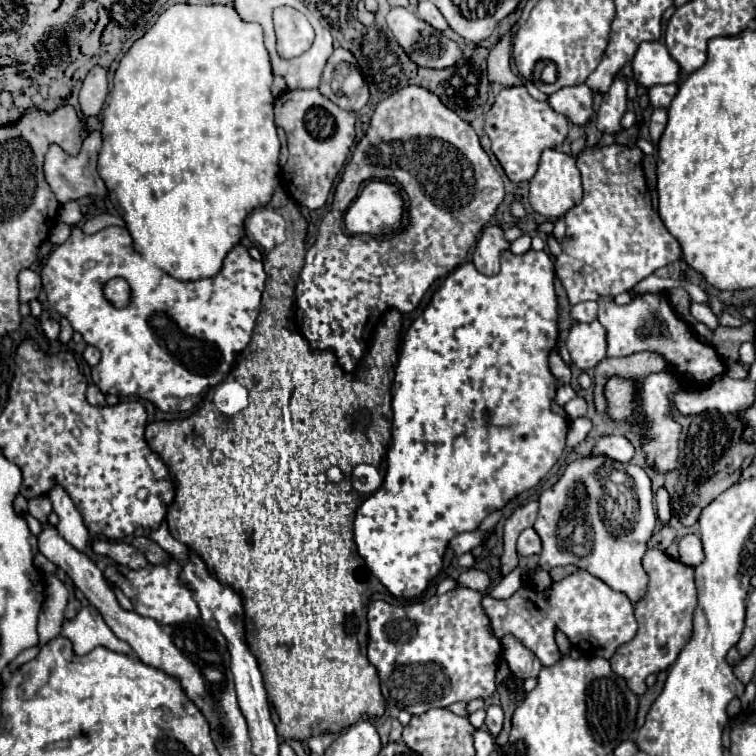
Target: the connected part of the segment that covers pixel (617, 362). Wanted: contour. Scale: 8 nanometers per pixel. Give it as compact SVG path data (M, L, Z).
M635 353L629 357L621 359L605 359L601 361L594 370L594 405L597 411L607 409L607 399L605 399L605 383L611 377L625 377L635 381L635 389L641 389L641 383L647 375L665 371L665 361L657 353Z

